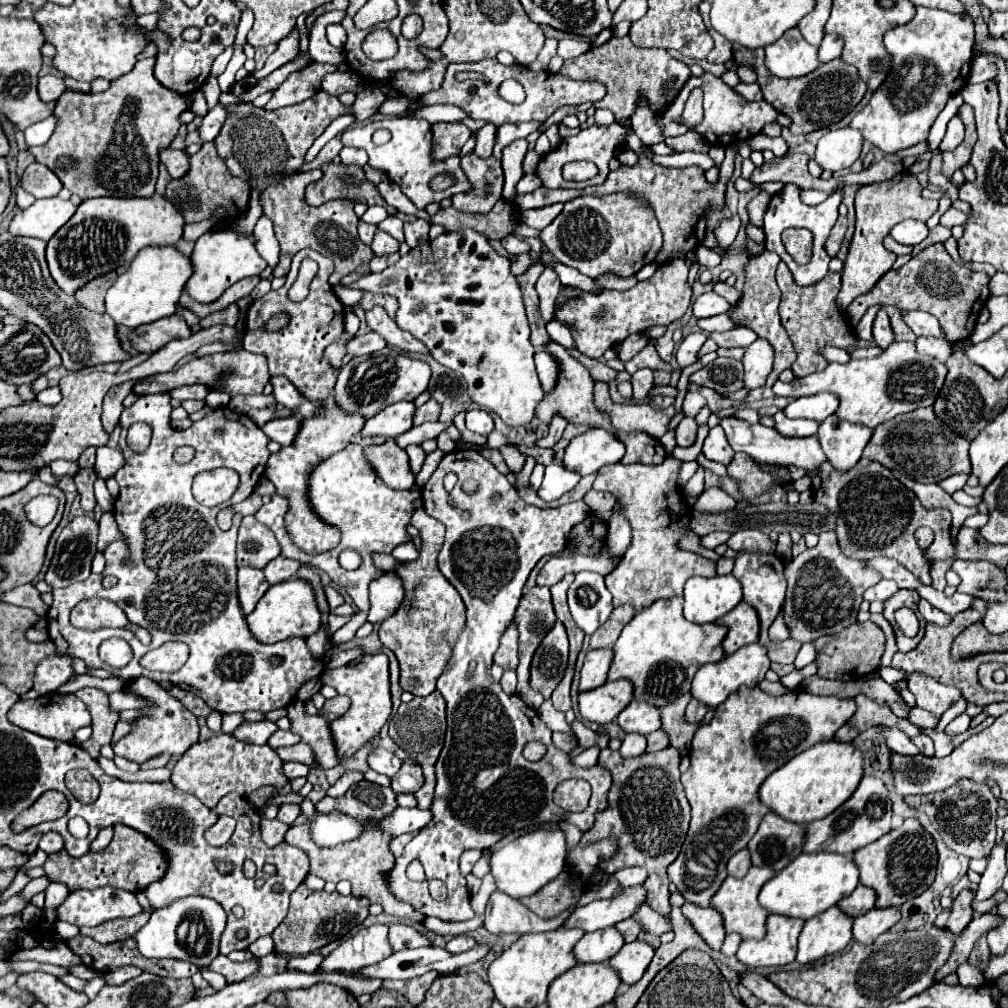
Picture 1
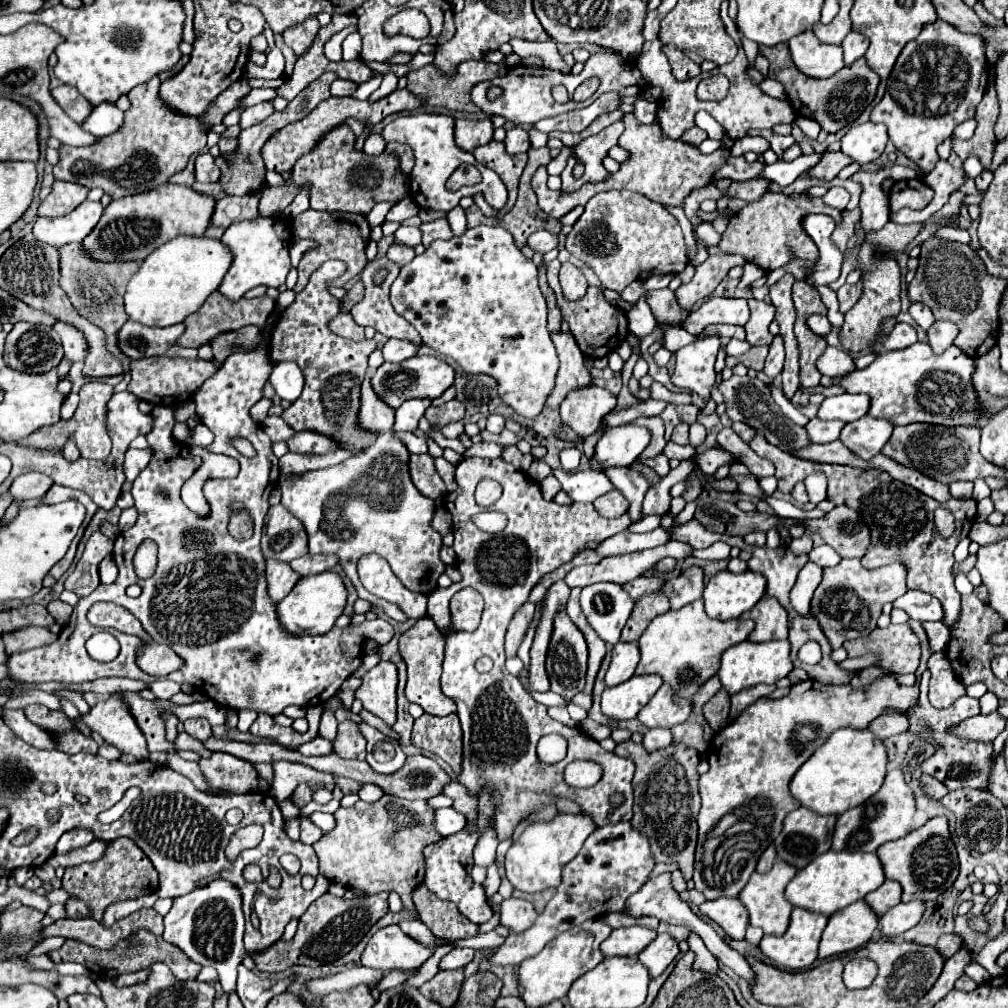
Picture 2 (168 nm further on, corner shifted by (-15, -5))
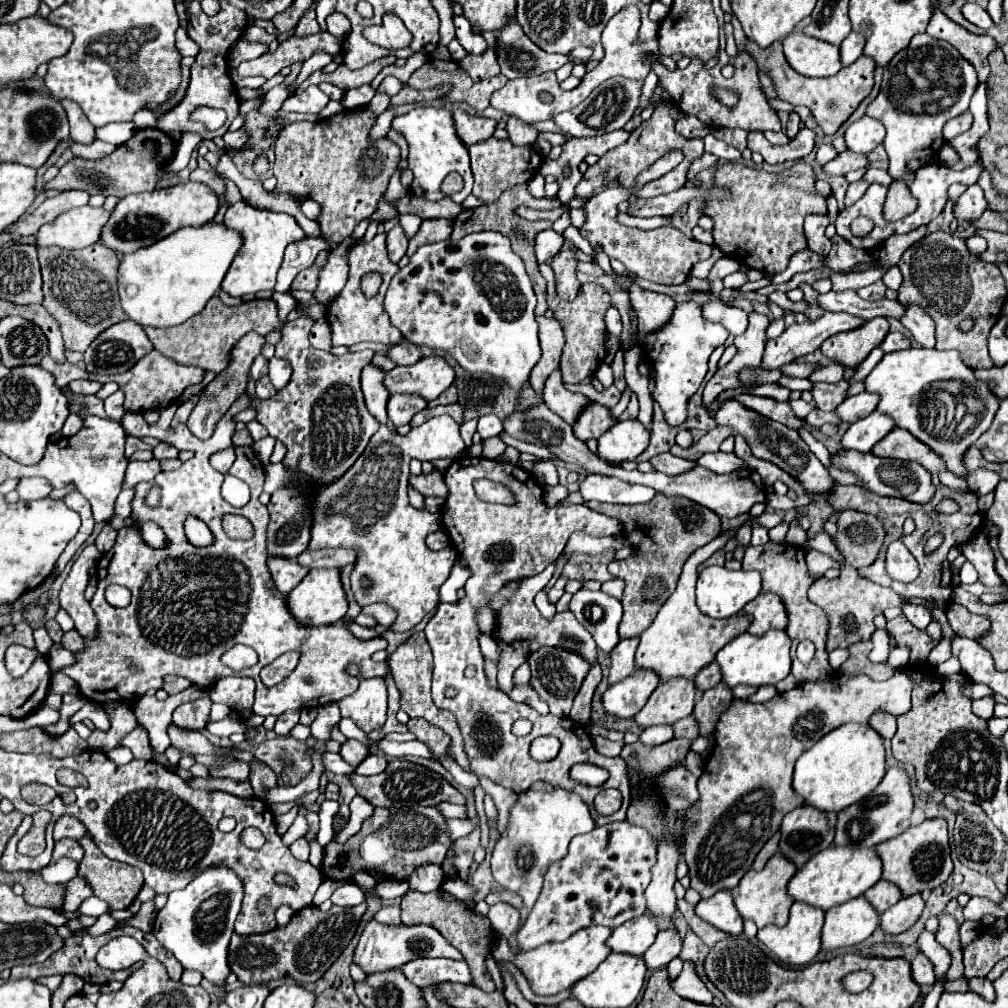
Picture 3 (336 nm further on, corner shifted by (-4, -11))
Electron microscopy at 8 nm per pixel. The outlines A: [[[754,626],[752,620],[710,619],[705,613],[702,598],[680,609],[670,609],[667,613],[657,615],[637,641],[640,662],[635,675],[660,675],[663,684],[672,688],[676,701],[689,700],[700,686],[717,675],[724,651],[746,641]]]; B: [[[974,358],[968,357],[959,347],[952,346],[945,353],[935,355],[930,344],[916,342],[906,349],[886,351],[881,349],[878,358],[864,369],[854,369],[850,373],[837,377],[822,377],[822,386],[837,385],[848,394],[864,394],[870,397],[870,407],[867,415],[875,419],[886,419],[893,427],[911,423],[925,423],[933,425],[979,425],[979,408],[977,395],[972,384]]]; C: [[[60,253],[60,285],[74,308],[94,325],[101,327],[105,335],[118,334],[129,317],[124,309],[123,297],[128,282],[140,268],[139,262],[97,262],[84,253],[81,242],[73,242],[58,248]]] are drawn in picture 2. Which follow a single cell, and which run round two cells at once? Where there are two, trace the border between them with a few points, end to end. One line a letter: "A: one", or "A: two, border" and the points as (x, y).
A: one
B: one
C: one

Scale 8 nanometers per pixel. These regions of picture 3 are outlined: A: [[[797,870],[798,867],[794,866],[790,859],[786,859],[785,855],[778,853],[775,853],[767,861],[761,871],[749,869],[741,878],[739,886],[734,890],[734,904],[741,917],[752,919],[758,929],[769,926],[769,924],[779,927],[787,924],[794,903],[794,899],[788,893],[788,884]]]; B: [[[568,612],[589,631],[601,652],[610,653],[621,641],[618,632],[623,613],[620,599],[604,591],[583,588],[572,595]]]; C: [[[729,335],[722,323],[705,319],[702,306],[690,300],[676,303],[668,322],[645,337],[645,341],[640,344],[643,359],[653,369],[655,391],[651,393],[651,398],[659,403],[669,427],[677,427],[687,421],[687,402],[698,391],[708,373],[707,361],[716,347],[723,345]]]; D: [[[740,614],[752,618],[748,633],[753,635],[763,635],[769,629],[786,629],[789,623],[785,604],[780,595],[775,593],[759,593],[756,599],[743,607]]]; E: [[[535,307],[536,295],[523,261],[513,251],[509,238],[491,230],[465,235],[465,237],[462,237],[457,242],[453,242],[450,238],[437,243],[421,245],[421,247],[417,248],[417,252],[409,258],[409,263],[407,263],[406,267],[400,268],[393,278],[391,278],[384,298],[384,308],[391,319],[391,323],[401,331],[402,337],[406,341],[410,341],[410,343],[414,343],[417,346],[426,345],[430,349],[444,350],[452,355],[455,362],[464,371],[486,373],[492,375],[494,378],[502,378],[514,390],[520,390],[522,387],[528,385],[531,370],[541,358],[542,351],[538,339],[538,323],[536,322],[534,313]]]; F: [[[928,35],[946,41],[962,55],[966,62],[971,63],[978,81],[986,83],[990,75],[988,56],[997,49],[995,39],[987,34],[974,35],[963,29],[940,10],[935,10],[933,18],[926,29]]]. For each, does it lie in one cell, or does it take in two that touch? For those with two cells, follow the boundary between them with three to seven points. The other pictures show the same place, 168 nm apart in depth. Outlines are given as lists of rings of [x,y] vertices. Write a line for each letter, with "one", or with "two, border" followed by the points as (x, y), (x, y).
A: one
B: one
C: one
D: one
E: one
F: one

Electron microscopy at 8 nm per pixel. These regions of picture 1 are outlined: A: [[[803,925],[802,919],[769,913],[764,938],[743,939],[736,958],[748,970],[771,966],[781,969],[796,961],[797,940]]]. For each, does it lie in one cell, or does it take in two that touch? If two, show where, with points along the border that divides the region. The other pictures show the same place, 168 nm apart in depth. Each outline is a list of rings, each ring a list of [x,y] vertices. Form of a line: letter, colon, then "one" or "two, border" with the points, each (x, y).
A: one

